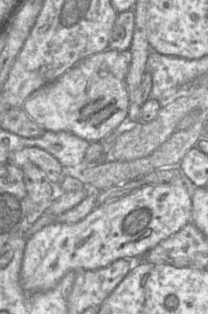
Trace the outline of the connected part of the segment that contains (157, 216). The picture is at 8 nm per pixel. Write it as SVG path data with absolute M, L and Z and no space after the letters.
M146 184L130 194L97 206L74 224L52 223L28 237L20 271L26 292L52 289L69 271L96 270L118 259L139 260L162 240L191 222L192 198L186 186Z

